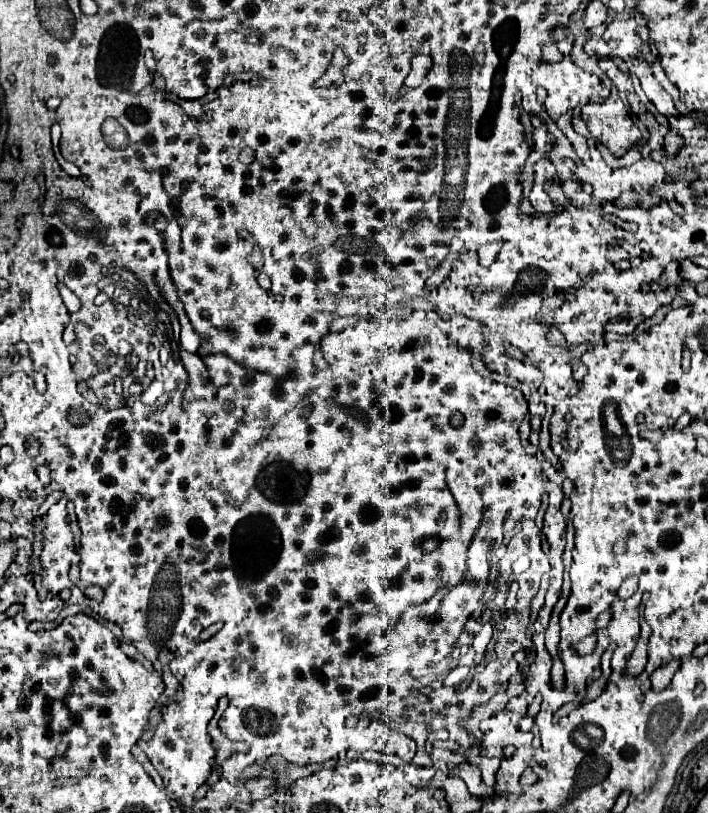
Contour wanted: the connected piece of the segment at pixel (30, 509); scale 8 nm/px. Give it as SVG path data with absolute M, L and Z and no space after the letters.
M34 499L34 503L12 503L12 511L14 517L46 517L46 515L36 515L36 511L40 511L44 499Z

